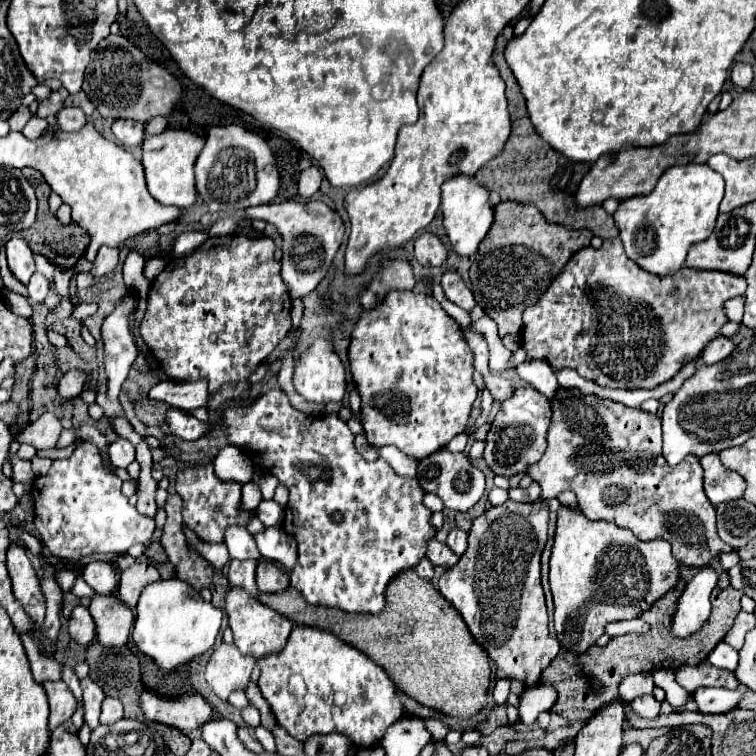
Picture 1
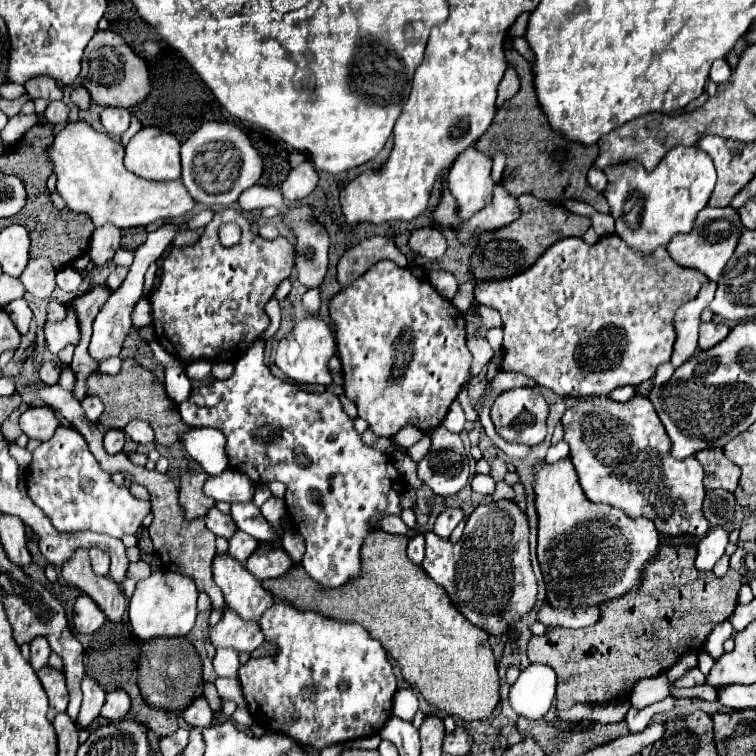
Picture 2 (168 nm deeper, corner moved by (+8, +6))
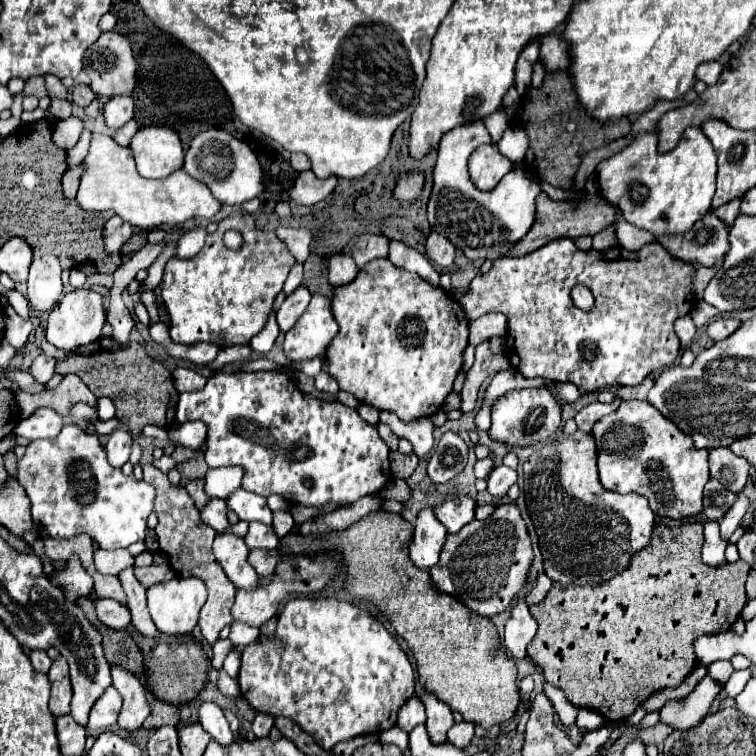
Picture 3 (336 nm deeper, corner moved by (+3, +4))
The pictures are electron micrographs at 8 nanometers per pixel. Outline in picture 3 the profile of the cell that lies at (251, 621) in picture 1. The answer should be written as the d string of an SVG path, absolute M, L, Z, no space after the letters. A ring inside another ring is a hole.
M227 532L217 534L217 538L213 542L213 554L235 588L255 590L259 586L259 576L253 570L253 566L249 566L249 562L247 562L249 550L247 550L243 538L237 538Z

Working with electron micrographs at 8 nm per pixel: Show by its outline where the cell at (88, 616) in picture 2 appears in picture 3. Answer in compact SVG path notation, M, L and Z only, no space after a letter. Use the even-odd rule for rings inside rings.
M95 598L93 604L95 604L97 618L105 626L109 626L113 630L121 630L121 628L127 628L129 626L131 614L129 614L127 606L119 604L117 600L105 600L105 598Z

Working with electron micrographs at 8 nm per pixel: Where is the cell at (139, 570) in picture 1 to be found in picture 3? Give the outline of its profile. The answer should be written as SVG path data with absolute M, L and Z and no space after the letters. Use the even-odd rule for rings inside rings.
M149 566L149 568L135 568L135 576L145 588L149 588L157 582L171 580L175 576L175 572L171 570L171 566Z

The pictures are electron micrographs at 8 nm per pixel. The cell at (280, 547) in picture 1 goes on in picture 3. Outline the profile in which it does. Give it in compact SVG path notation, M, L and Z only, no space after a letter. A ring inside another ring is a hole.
M241 488L241 490L233 492L225 502L239 516L239 520L261 522L261 524L267 524L267 526L273 524L273 512L269 510L267 500L253 494L253 492L247 492L247 490Z

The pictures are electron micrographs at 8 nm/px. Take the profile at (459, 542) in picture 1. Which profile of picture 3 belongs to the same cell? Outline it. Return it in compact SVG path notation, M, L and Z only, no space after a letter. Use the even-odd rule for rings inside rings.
M467 496L451 498L435 508L435 516L447 528L449 534L457 534L465 524L475 518L475 500Z

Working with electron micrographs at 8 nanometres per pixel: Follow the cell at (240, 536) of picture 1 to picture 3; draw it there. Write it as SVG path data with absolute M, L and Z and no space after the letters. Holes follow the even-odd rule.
M211 498L209 504L201 510L201 518L207 526L215 528L217 534L223 534L229 528L229 520L227 520L227 504L225 500L219 498Z

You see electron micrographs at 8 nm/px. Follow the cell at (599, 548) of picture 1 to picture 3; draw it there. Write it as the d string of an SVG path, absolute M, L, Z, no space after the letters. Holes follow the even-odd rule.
M577 430L575 434L557 434L545 444L539 444L533 454L523 464L525 472L525 500L529 516L539 534L539 546L545 562L545 574L561 584L569 586L587 586L609 582L617 574L629 568L631 558L651 542L655 528L655 514L641 494L613 494L597 482L597 448L589 432Z

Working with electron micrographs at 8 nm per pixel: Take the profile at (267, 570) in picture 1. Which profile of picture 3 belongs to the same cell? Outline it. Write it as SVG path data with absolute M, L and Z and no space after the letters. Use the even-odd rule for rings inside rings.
M251 550L249 552L249 564L255 568L259 576L271 576L275 572L275 566L279 562L279 552L267 552L267 550Z

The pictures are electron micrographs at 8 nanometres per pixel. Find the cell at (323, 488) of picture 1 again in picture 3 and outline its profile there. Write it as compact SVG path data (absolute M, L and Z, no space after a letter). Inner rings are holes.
M221 372L221 374L213 374L209 378L209 382L205 384L203 390L197 392L187 392L179 396L179 404L177 404L177 420L179 422L187 422L187 420L203 420L209 426L209 438L207 438L207 450L205 450L205 462L209 468L221 468L221 466L243 466L245 468L245 478L243 478L243 488L249 492L255 492L259 496L271 496L271 494L279 494L283 498L287 498L293 504L299 506L313 506L313 508L323 508L327 504L337 504L339 508L343 506L351 506L353 502L357 502L363 496L369 494L377 494L381 492L391 480L391 462L389 462L389 448L385 446L385 442L377 436L377 428L367 424L365 420L361 420L361 416L357 414L355 408L343 406L341 402L323 402L311 394L303 394L291 380L289 376L281 374L281 372Z

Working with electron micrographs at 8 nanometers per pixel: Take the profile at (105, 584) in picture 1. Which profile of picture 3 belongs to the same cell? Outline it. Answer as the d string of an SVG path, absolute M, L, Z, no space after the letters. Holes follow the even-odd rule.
M97 548L93 558L95 558L95 568L101 574L117 576L121 570L125 570L125 566L133 566L133 556L127 550L103 550L103 548Z

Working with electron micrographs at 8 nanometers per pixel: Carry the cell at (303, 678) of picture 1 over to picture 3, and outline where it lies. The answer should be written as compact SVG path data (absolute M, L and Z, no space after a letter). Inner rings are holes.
M293 598L289 600L281 614L277 616L277 640L257 640L249 646L245 646L243 654L241 654L241 670L239 670L239 686L241 686L241 694L245 696L245 700L261 714L269 714L269 716L285 716L291 718L305 734L309 734L323 750L331 752L335 744L351 740L355 736L363 736L363 734L375 734L375 732L383 732L391 726L397 724L397 712L399 708L413 696L413 686L415 686L415 674L413 668L409 664L407 654L399 648L399 642L393 634L389 634L375 618L371 618L371 614L363 608L353 606L351 602L341 602L341 600L327 600L327 598Z

